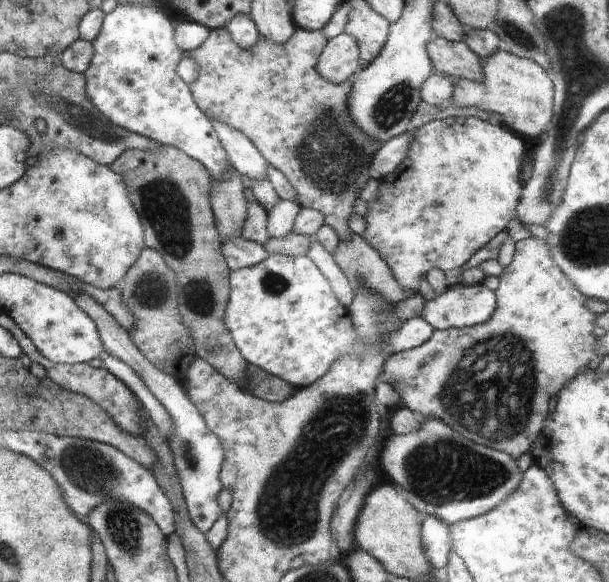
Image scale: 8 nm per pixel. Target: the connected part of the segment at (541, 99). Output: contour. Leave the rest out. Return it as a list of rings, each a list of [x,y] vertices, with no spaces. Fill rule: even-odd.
[[[501,48],[482,58],[481,63],[485,71],[482,81],[466,78],[454,80],[451,104],[457,108],[475,106],[489,113],[501,114],[506,118],[505,124],[516,133],[524,137],[543,137],[554,118],[554,83],[542,66]]]

